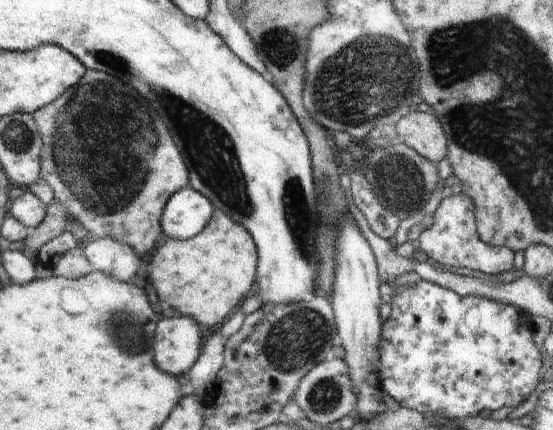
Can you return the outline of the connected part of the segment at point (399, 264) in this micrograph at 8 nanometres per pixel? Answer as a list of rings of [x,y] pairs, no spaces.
[[[340,172],[339,184],[341,184],[341,187],[345,190],[348,208],[350,212],[353,213],[357,226],[362,231],[364,238],[368,241],[369,247],[375,256],[378,265],[378,276],[381,283],[387,283],[389,279],[393,279],[393,277],[396,278],[399,275],[407,276],[414,274],[414,261],[411,258],[404,258],[402,254],[395,252],[395,243],[393,241],[375,235],[369,227],[363,213],[361,213],[361,211],[357,209],[357,205],[353,203],[350,190],[351,177],[349,177],[347,172]]]

